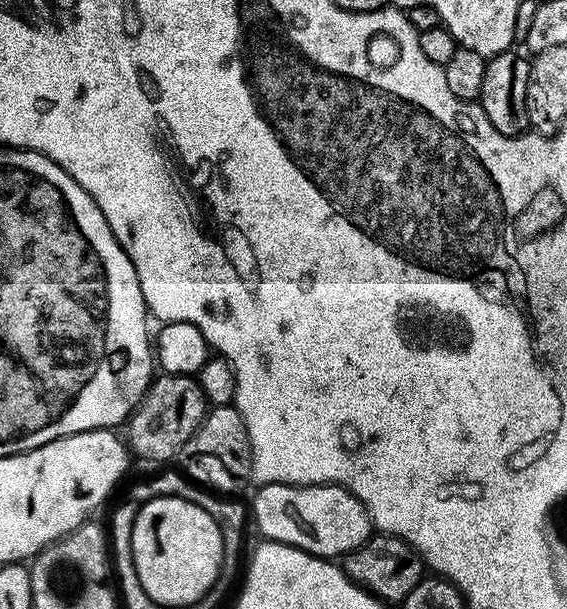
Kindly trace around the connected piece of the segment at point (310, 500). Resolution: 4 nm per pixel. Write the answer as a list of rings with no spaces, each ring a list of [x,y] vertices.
[[[262,484],[255,490],[250,516],[256,519],[256,528],[265,541],[289,544],[312,556],[340,558],[373,535],[374,525],[364,503],[337,484]]]

